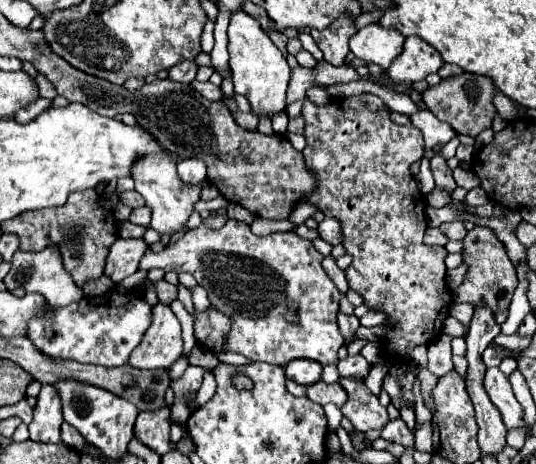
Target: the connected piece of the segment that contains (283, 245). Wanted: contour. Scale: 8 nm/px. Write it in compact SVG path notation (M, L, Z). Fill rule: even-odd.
M229 219L221 229L199 225L197 229L187 231L173 245L167 245L161 253L147 251L139 263L139 269L149 271L153 267L159 267L163 271L191 273L197 283L207 289L211 305L231 319L231 329L223 339L223 351L239 353L245 355L249 361L265 361L279 367L285 367L293 359L313 359L321 365L337 365L337 351L339 347L343 347L343 339L339 337L335 323L341 291L337 291L335 283L327 277L321 261L323 255L313 247L313 243L299 237L295 231L259 237L251 233L251 227L247 223ZM289 303L295 303L297 307L295 321L285 319Z

